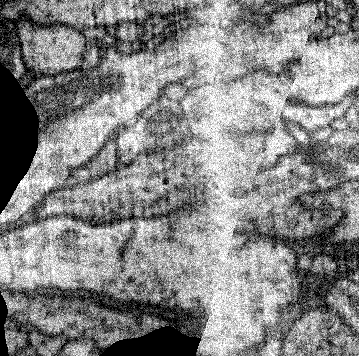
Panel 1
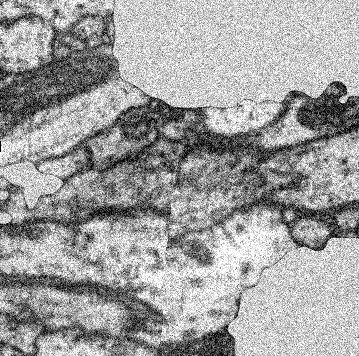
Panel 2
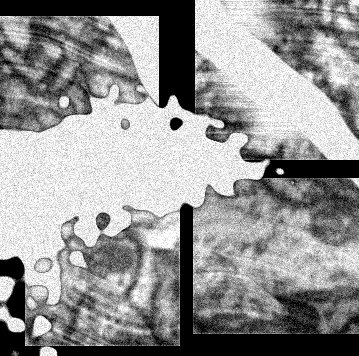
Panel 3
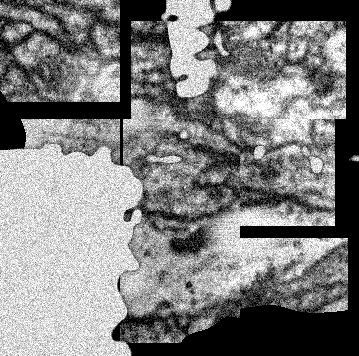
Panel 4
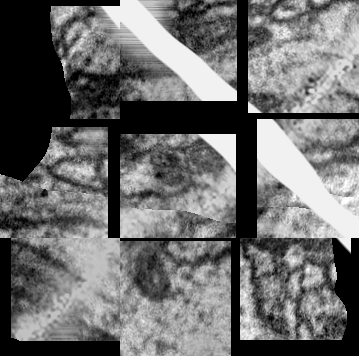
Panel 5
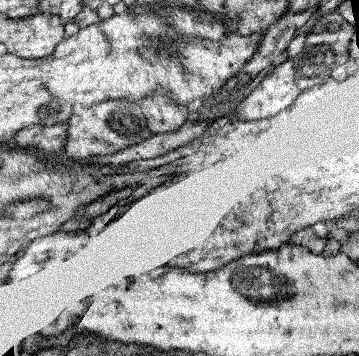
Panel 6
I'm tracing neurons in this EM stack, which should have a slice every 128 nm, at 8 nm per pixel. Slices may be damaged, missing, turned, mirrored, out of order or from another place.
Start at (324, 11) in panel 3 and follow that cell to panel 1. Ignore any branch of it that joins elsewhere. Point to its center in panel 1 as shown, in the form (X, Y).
(96, 35)

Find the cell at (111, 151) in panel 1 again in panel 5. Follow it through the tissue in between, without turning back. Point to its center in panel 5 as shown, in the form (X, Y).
(82, 171)

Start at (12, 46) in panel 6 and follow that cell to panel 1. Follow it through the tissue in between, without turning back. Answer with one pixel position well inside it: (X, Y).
(49, 51)

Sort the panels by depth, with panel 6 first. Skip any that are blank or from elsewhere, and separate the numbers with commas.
6, 4, 5, 2, 1, 3

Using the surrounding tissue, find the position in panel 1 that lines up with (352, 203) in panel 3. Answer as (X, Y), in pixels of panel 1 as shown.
(48, 210)

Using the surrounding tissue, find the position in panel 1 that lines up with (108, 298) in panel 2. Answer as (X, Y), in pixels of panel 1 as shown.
(133, 305)

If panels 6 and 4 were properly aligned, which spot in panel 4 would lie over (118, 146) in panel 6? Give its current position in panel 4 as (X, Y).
(279, 146)

